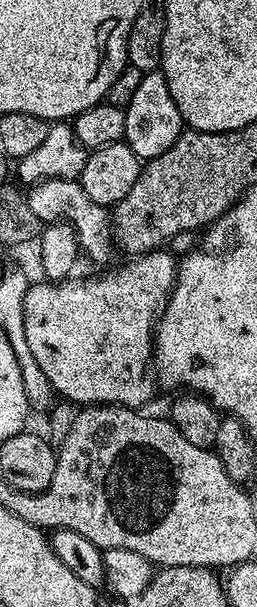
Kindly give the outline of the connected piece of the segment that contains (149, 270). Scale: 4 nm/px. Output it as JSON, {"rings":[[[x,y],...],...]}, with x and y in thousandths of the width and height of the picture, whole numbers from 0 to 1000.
{"rings":[[[611,412],[502,430],[471,442],[440,440],[393,446],[405,448],[393,455],[342,455],[331,461],[268,458],[230,465],[128,466],[93,493],[101,570],[117,570],[117,583],[132,596],[148,596],[163,616],[179,616],[206,647],[222,654],[253,652],[292,669],[459,666],[475,672],[545,675],[591,652],[599,619],[584,601],[599,549],[685,471],[693,428],[665,414]]]}

